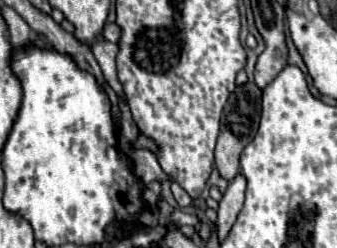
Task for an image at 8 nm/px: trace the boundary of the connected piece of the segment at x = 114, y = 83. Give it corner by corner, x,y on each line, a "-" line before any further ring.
100,39
100,41
96,41
92,45
92,53
94,53
94,57
96,57
96,61
98,61
98,65
100,65
104,77
106,77
106,81
110,85
110,89
118,97
124,95
122,85
120,85
120,81
116,77
116,53
118,53
118,45
116,43
110,43
106,39

